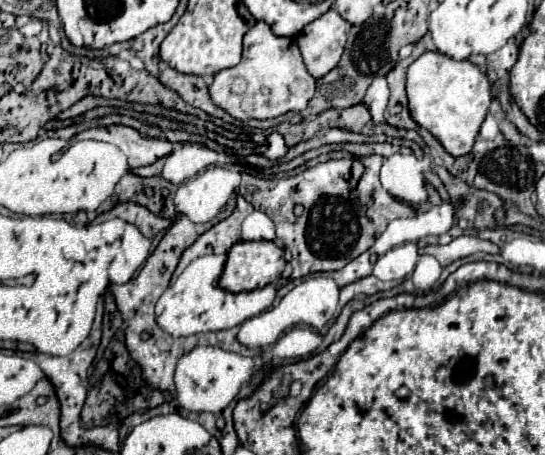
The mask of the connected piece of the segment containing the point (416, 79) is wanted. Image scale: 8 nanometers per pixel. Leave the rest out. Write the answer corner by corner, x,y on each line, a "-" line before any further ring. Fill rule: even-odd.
424,52
408,66
406,92
410,100
412,118
432,132
446,152
452,156
468,154
478,136
480,124
490,106
490,80
488,76
468,60
454,60
440,52

